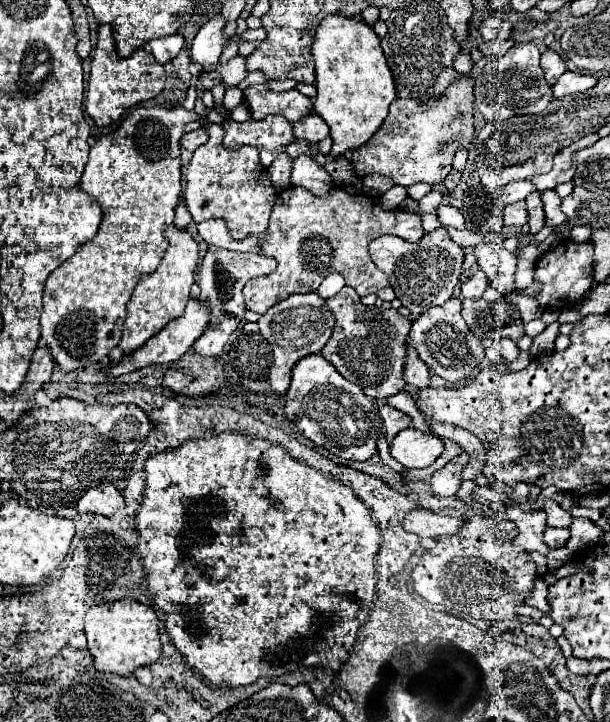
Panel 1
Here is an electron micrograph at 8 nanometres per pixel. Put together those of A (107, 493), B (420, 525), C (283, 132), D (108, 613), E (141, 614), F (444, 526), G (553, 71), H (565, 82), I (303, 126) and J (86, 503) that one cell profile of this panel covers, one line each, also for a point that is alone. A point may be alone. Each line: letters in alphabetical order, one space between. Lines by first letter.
A J
B F
C
D E
G
H
I

